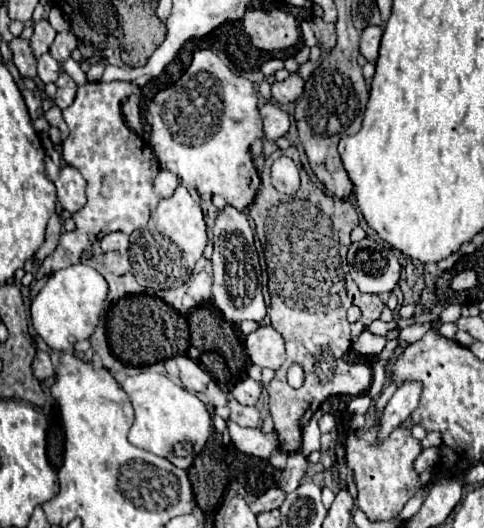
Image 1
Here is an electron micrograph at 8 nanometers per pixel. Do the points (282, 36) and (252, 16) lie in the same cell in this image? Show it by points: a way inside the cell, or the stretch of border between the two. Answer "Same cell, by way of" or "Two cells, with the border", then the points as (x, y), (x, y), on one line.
Same cell, by way of (267, 25)

